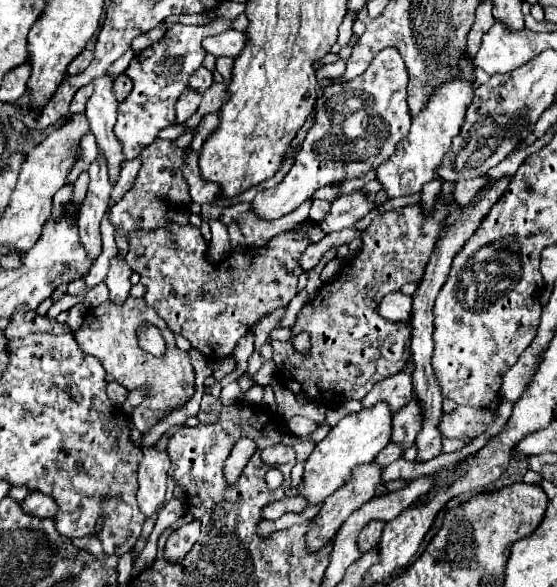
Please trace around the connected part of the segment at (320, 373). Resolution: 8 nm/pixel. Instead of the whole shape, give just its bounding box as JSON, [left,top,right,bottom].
[272,202,448,406]

